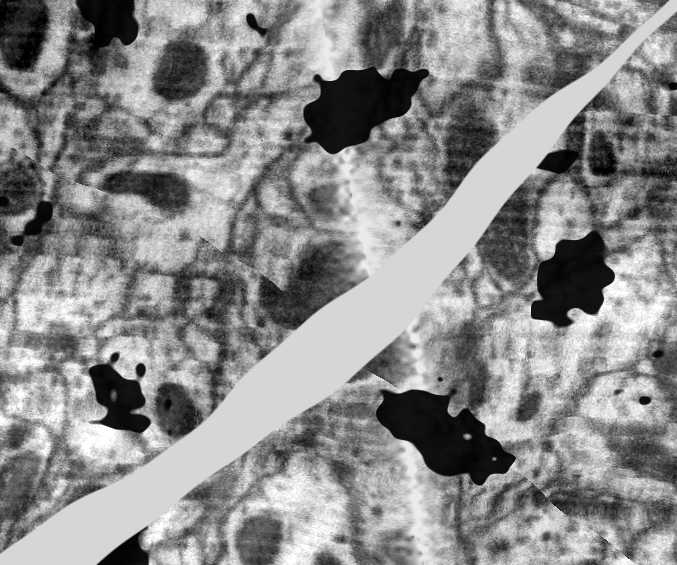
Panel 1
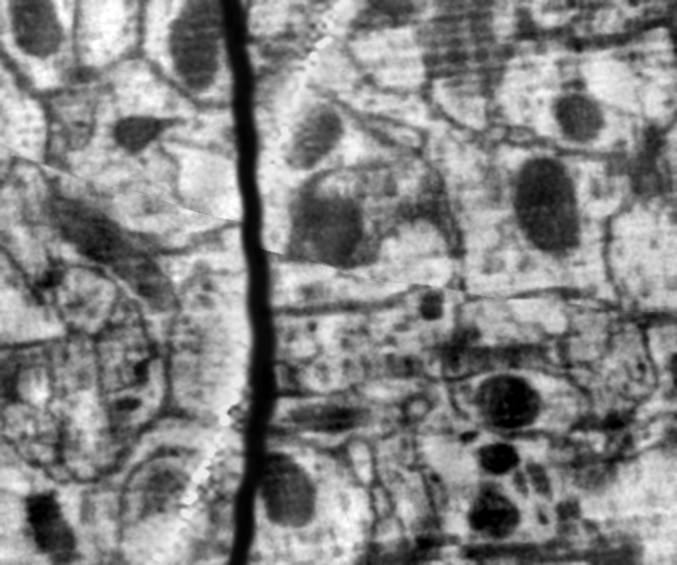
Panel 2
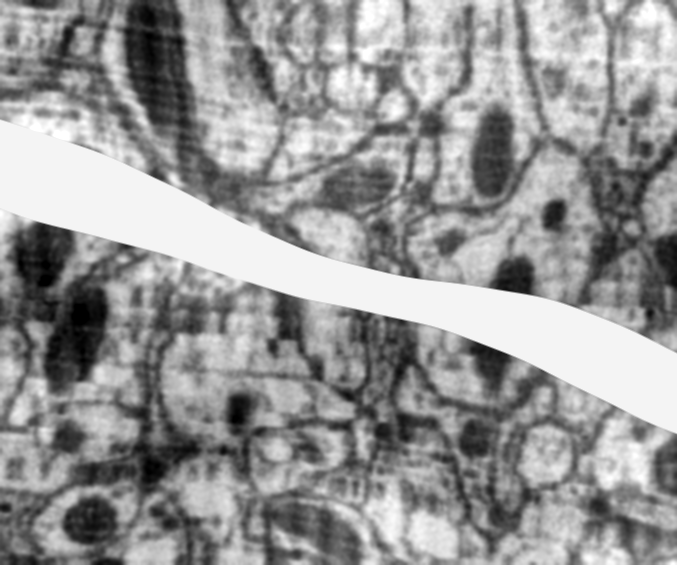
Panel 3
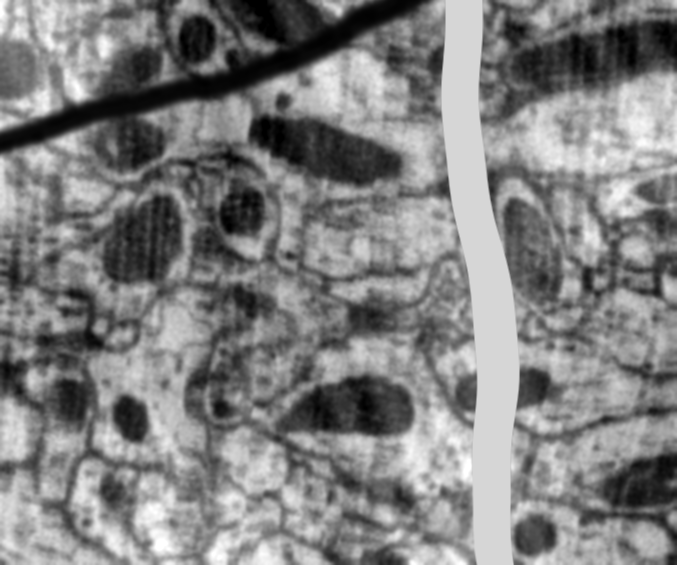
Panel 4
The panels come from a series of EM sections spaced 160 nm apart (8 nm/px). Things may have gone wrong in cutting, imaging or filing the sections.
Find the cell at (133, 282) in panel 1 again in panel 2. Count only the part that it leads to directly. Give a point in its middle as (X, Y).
(42, 235)

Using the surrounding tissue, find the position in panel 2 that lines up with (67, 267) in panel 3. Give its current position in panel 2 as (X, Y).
(555, 138)

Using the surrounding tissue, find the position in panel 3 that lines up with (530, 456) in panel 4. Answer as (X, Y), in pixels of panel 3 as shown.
(561, 158)

